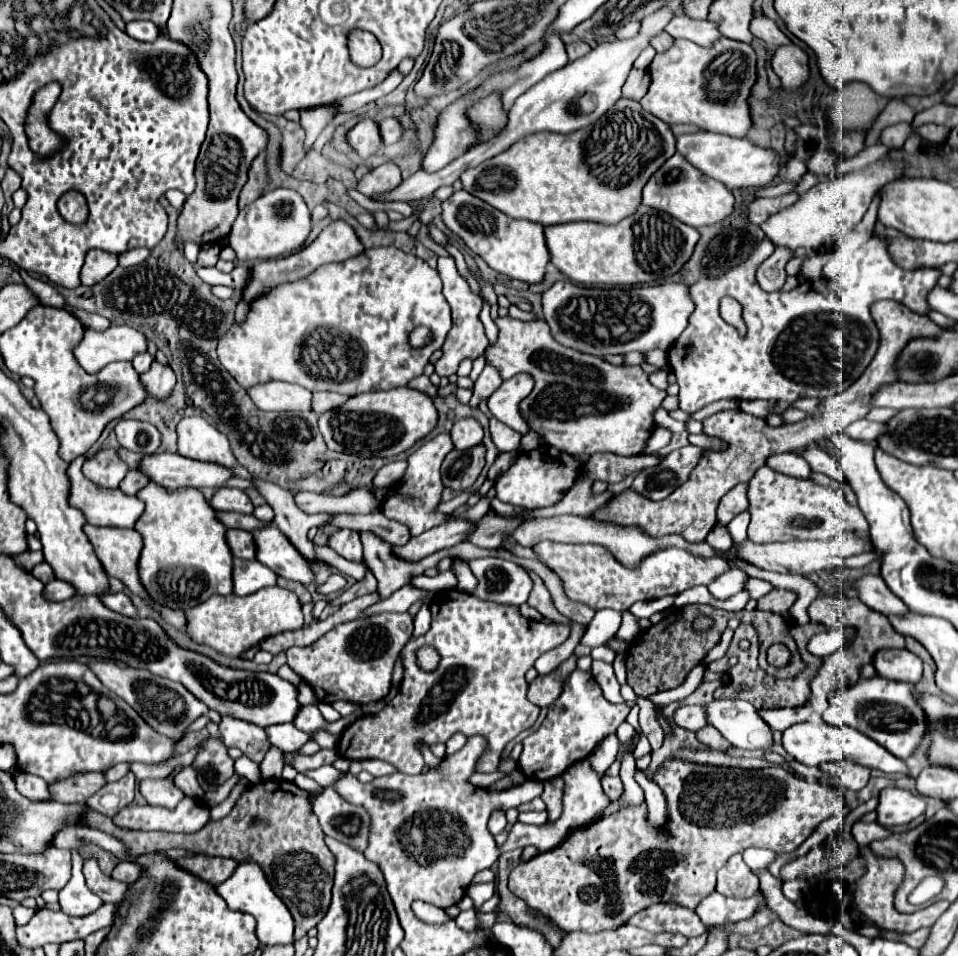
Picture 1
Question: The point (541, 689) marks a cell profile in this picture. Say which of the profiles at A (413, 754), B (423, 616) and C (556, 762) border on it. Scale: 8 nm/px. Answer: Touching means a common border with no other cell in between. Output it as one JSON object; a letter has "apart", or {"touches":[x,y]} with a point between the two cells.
{"A":{"touches":[530,700]},"B":"apart","C":{"touches":[561,688]}}

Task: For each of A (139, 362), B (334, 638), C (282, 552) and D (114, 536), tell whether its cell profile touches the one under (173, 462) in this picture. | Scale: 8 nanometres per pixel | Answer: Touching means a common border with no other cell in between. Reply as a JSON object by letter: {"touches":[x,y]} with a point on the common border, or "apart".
{"A":"apart","B":"apart","C":"apart","D":"apart"}

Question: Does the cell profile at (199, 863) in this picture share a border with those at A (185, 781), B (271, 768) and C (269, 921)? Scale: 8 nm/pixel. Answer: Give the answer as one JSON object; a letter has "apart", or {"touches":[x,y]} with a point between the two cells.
{"A":"apart","B":"apart","C":{"touches":[228,876]}}

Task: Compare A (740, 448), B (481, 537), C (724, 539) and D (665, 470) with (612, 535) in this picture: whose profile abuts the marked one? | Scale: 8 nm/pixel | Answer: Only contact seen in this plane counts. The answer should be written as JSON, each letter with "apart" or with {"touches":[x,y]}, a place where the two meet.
{"A":{"touches":[645,533]},"B":{"touches":[516,526]},"C":{"touches":[711,547]},"D":"apart"}

